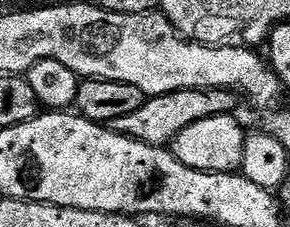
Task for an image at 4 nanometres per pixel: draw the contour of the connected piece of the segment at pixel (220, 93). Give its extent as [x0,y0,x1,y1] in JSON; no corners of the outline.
[109,87,239,147]

